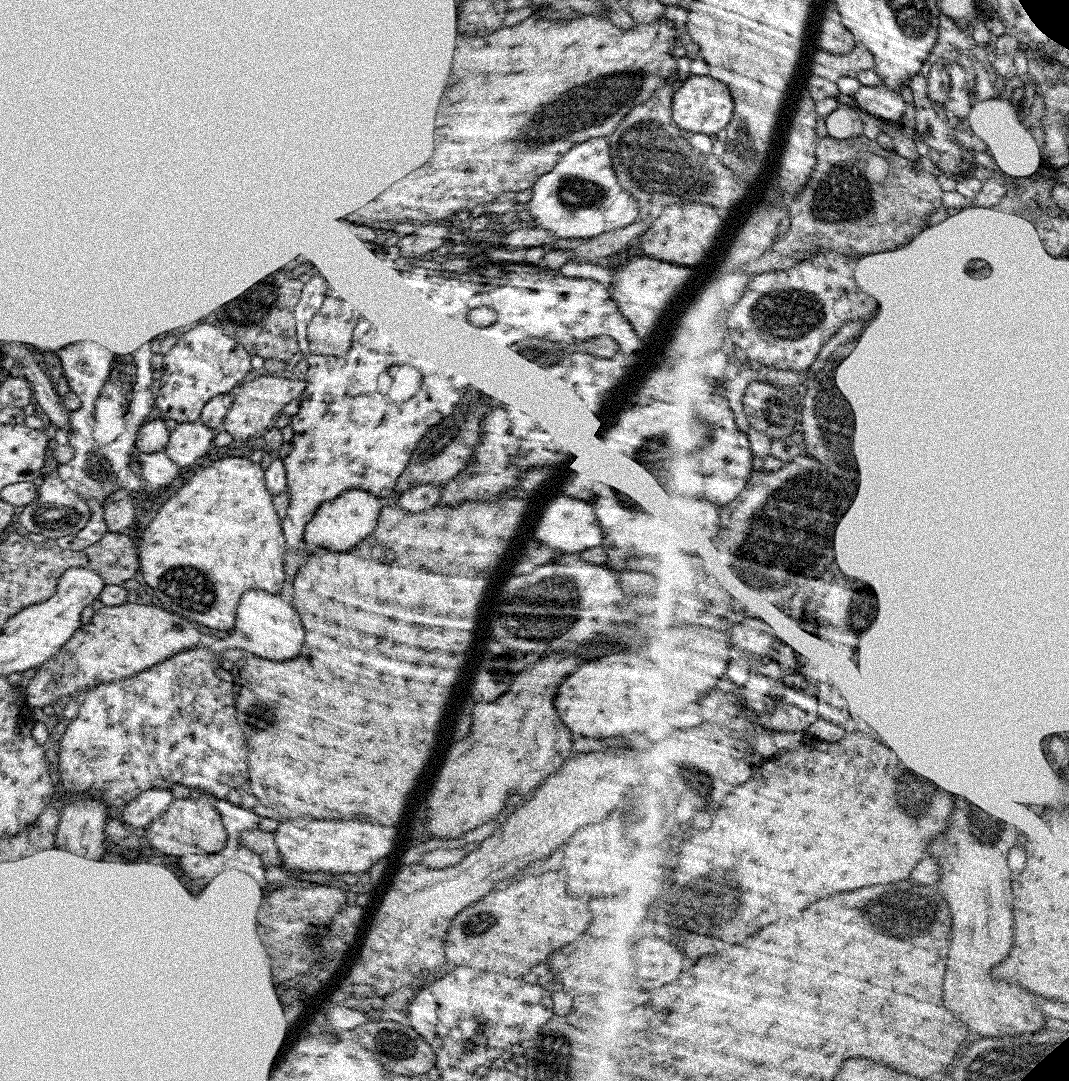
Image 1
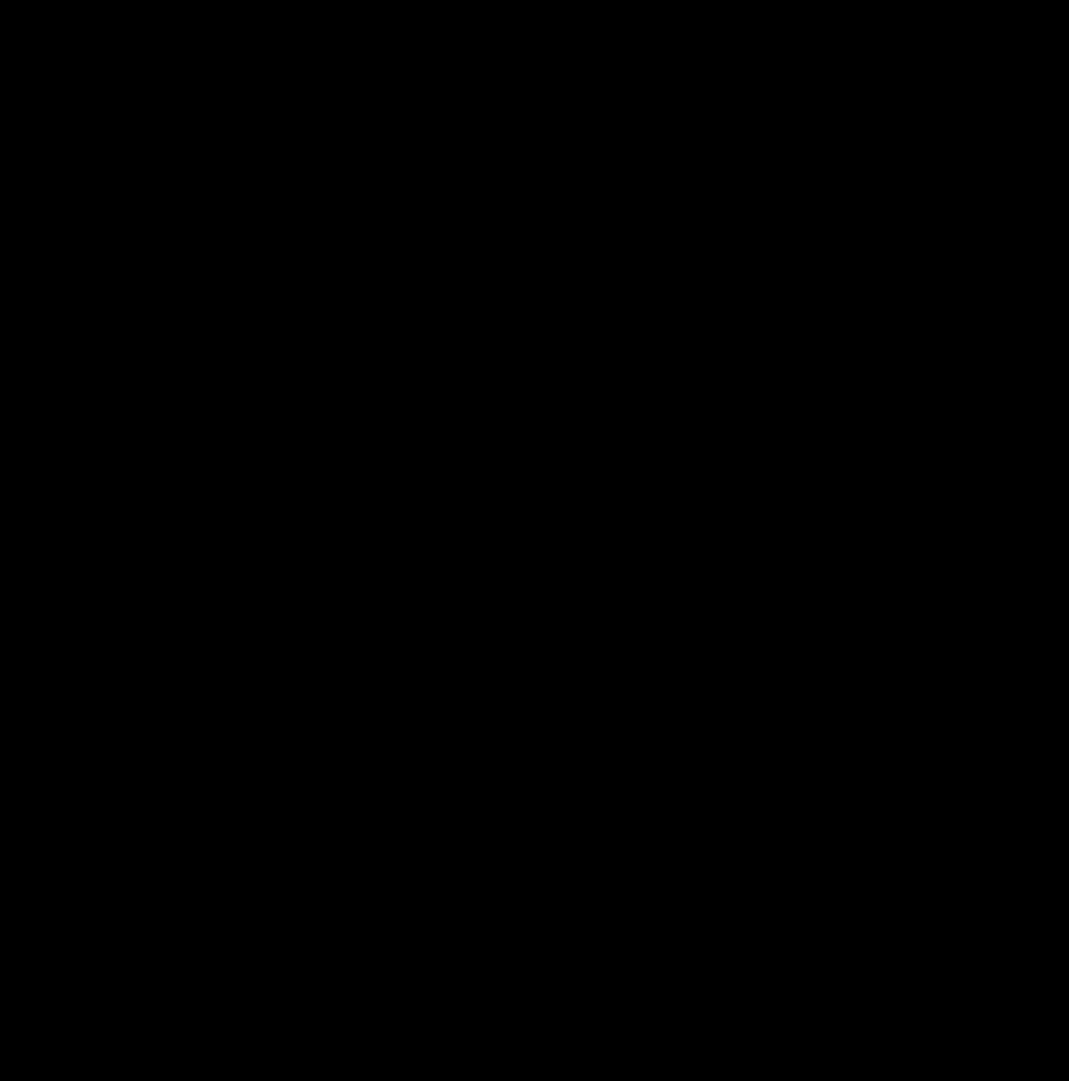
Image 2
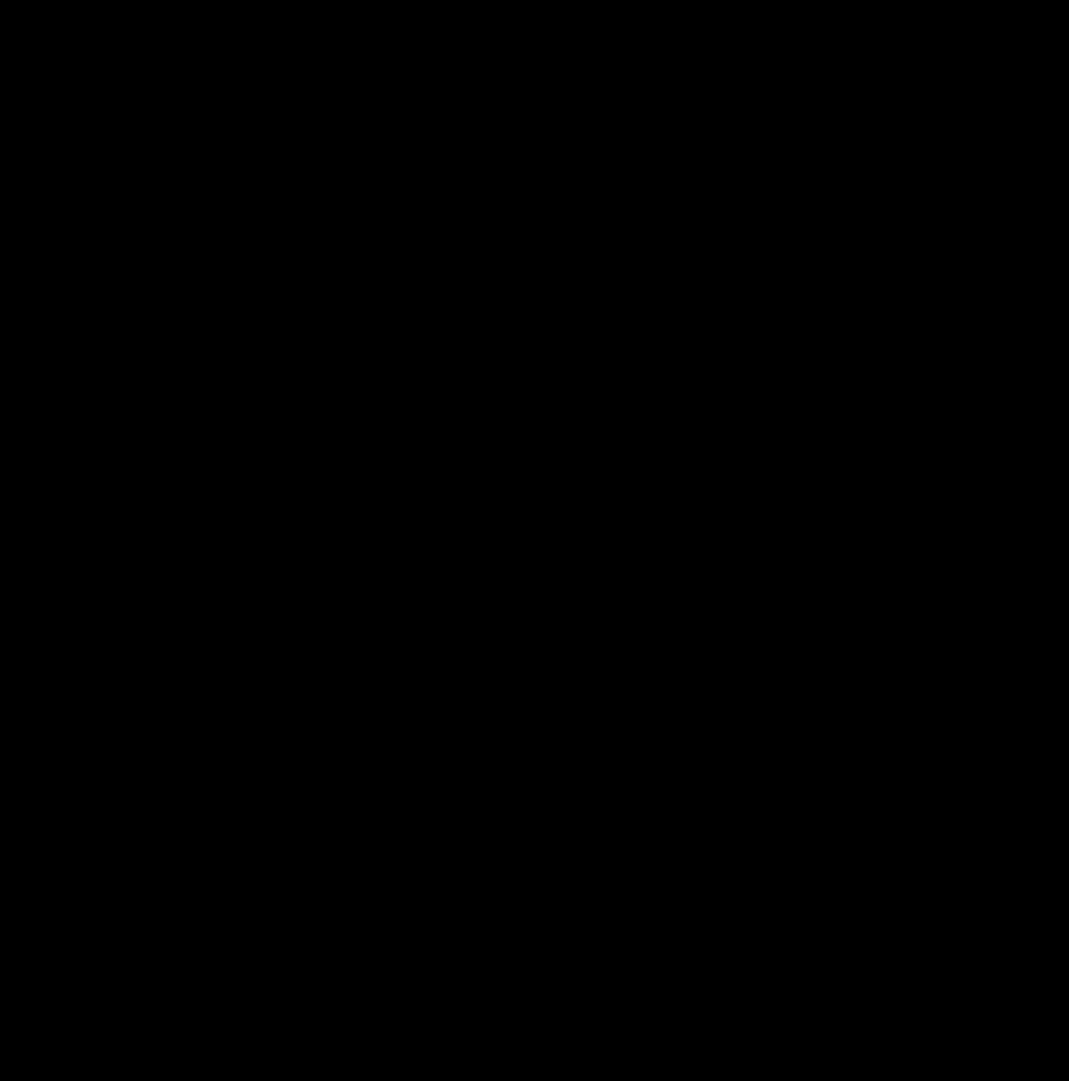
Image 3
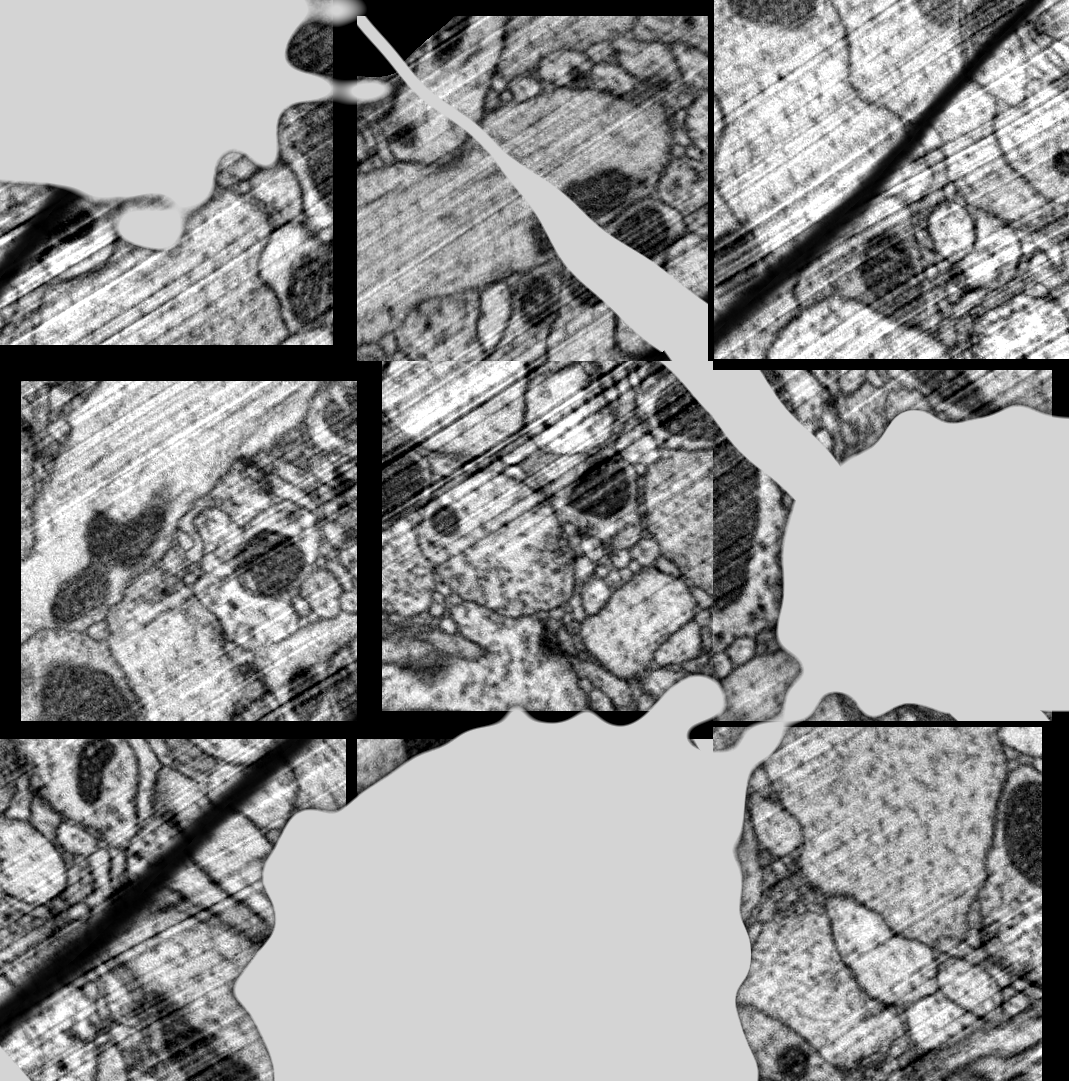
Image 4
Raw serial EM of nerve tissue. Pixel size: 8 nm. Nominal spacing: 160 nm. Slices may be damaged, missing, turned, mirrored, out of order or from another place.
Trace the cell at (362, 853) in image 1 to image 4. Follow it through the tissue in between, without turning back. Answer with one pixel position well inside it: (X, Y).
(896, 969)

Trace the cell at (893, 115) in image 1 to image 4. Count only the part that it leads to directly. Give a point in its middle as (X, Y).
(562, 67)

